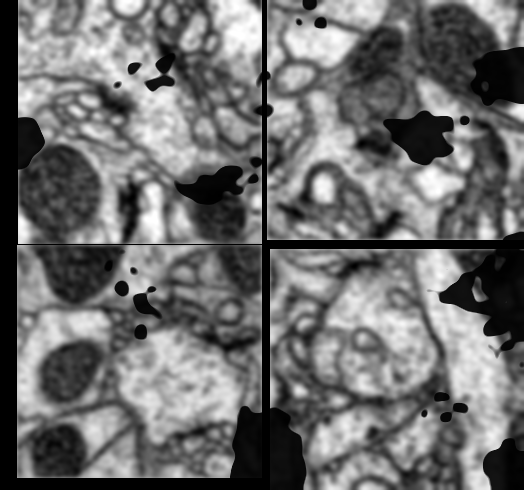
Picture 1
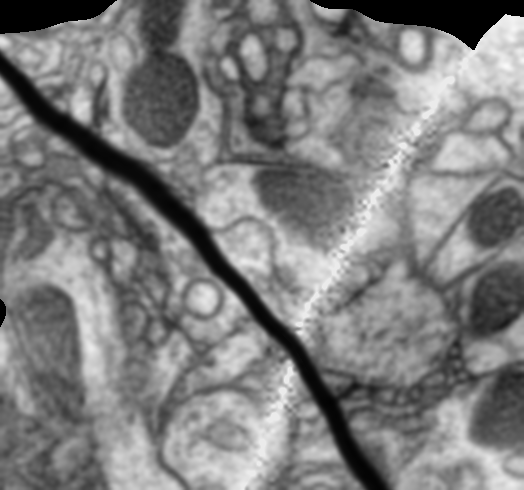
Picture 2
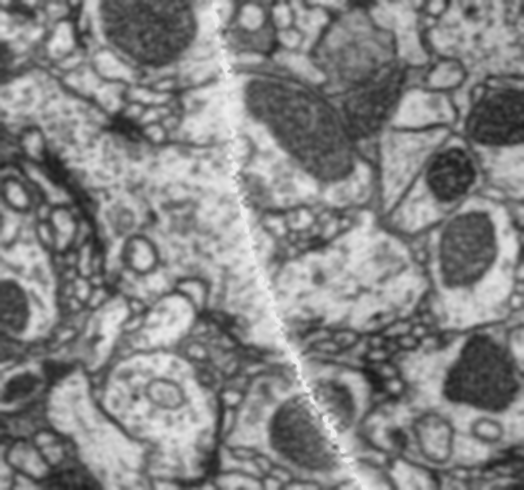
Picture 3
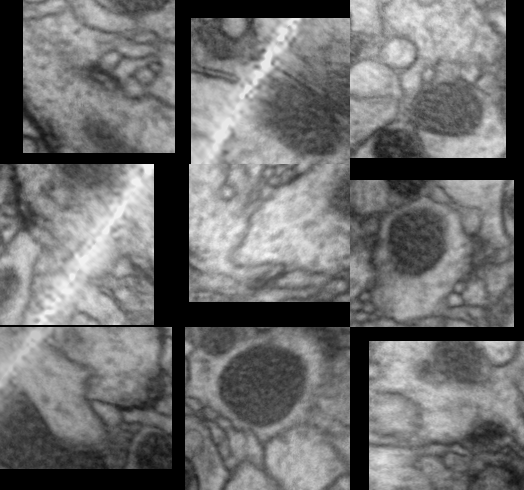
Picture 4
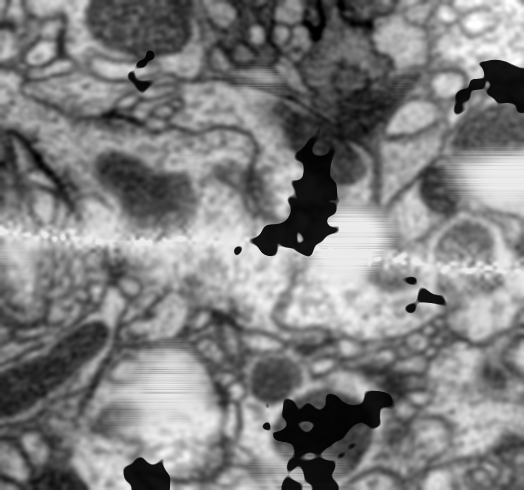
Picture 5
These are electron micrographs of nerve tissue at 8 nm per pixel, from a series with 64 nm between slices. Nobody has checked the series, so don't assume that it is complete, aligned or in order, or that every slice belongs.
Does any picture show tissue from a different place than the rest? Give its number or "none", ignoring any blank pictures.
none

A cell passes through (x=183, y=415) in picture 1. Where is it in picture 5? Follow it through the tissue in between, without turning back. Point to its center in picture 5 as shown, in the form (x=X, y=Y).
(x=380, y=282)

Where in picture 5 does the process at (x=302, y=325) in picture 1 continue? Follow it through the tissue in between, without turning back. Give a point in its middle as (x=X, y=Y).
(x=234, y=393)

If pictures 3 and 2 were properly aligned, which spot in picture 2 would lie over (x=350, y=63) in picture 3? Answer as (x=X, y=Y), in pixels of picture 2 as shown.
(x=370, y=138)

